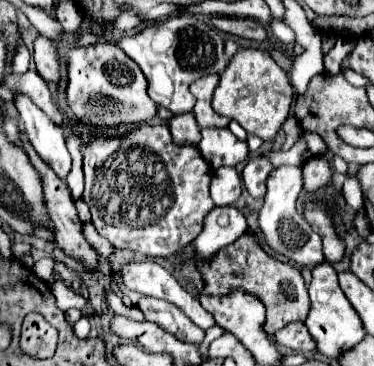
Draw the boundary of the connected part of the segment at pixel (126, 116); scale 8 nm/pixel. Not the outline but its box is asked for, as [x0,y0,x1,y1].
[66,43,158,127]

